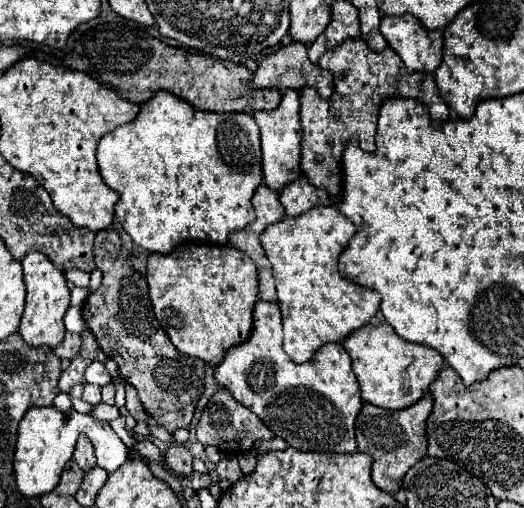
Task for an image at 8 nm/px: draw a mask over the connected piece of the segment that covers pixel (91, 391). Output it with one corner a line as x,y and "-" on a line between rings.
87,383
85,389
83,389
83,399
85,399
87,403
91,403
91,405
101,403
101,387

